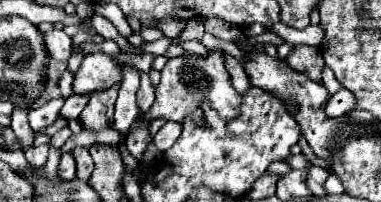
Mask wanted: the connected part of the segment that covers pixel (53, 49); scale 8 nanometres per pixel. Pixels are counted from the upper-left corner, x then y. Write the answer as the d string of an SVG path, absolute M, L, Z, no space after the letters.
M52 30L52 32L46 32L44 36L46 36L50 56L56 60L68 62L72 56L72 46L74 46L72 38L64 30Z

